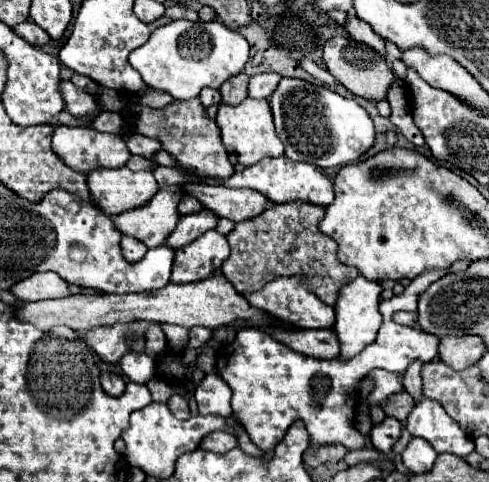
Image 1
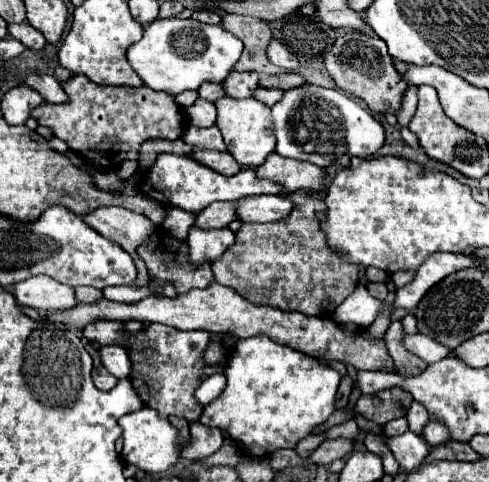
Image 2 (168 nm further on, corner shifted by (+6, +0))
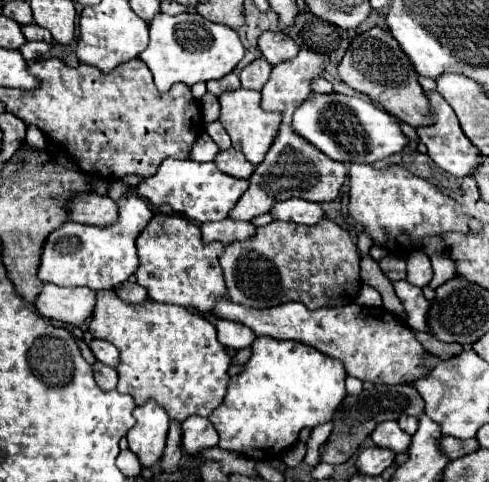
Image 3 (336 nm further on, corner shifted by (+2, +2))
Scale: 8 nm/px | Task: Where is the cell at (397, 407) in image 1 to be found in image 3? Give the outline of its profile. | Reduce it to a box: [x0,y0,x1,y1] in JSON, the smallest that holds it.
[319,381,423,465]

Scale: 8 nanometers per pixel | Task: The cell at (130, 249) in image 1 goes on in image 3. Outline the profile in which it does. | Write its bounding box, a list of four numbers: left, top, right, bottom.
[137,215,225,313]

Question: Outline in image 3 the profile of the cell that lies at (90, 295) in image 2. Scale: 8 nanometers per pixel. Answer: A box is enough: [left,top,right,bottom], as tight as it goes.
[89,291,231,421]

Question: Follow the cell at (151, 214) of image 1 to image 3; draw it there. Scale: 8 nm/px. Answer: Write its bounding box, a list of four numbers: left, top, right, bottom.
[69,193,119,227]

